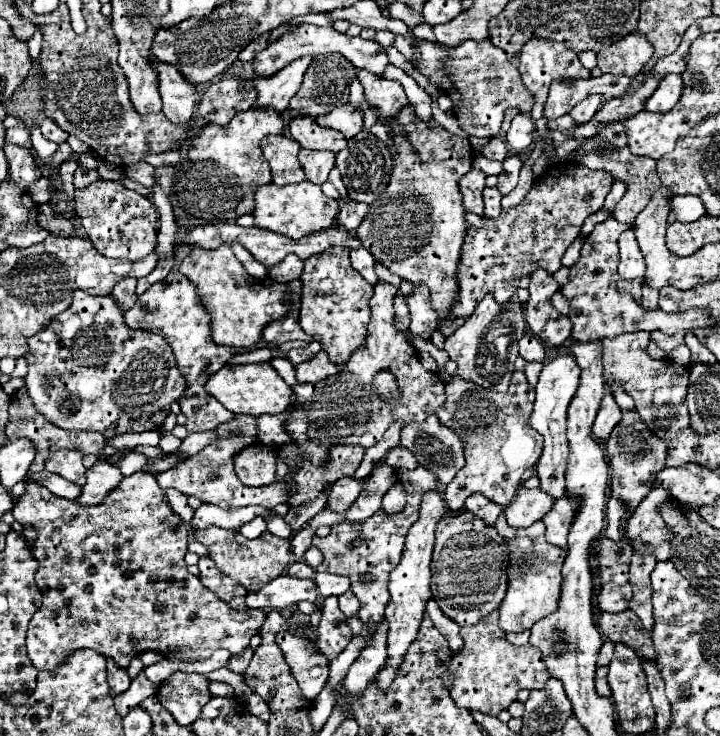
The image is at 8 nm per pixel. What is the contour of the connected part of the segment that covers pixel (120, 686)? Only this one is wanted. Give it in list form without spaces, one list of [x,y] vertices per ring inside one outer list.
[[[107,658],[107,682],[109,682],[109,688],[111,688],[111,696],[127,690],[129,682],[131,682],[127,670],[117,666],[113,658]]]

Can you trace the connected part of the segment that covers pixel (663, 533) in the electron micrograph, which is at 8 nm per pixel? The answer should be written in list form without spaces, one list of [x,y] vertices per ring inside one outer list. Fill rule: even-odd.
[[[657,486],[651,494],[635,508],[627,520],[625,534],[631,546],[641,554],[655,554],[657,560],[667,560],[671,554],[673,530],[663,522],[659,508],[671,502],[671,494]]]

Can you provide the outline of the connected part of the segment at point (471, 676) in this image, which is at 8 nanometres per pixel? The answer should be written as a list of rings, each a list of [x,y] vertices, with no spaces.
[[[499,610],[491,612],[487,618],[473,626],[463,626],[459,630],[463,638],[463,648],[451,654],[447,670],[441,680],[451,692],[451,698],[457,706],[467,710],[479,710],[483,714],[497,716],[501,710],[509,708],[509,704],[517,698],[517,692],[527,688],[543,688],[551,678],[543,660],[539,658],[539,650],[529,643],[522,648],[515,648],[505,640],[505,632],[499,628]]]

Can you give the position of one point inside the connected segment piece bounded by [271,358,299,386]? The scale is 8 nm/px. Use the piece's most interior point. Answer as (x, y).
(282, 365)

